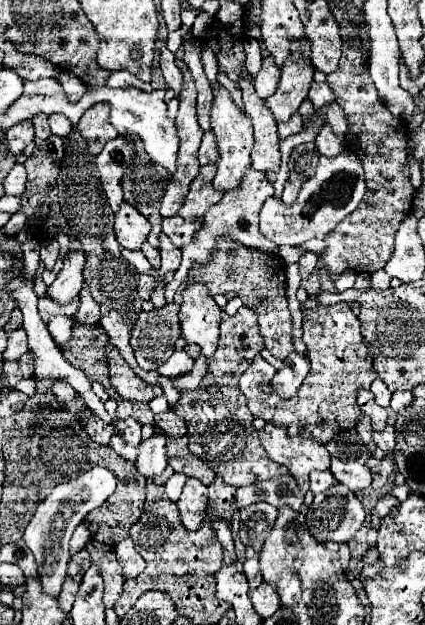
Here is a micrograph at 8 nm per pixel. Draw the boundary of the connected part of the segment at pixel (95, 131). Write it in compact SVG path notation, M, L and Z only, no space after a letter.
M94 104L90 110L84 112L84 116L78 122L78 128L82 136L88 142L88 150L92 154L100 154L102 146L120 136L112 124L108 124L108 104Z

